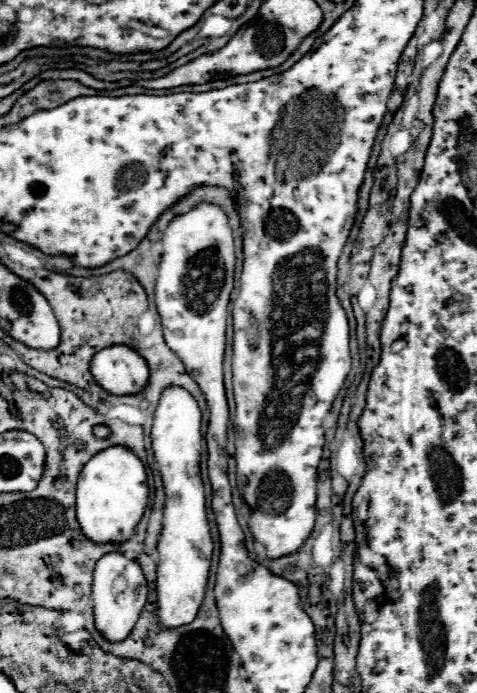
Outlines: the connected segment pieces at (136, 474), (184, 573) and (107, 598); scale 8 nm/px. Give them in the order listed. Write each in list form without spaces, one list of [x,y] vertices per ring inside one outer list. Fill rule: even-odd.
[[[112,445],[84,467],[76,489],[76,517],[84,535],[96,543],[122,543],[134,535],[148,505],[148,483],[142,461],[126,447]]]
[[[170,385],[162,391],[160,403],[154,413],[152,425],[152,449],[158,461],[158,469],[164,481],[166,491],[166,507],[164,507],[164,527],[158,541],[158,621],[164,629],[180,627],[190,623],[198,607],[202,605],[208,571],[210,571],[210,555],[212,555],[212,537],[206,519],[206,503],[204,503],[204,485],[200,479],[200,433],[202,413],[196,399],[182,387]],[[176,523],[186,523],[186,535],[180,535],[180,527]]]
[[[106,553],[106,557],[98,559],[92,583],[92,601],[94,601],[96,629],[108,641],[124,641],[130,635],[142,611],[140,607],[146,605],[146,599],[148,599],[148,585],[138,561],[128,559],[124,553]]]

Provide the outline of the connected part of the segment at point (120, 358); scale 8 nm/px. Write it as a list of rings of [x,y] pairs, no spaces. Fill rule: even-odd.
[[[114,345],[106,347],[92,359],[94,379],[114,395],[132,395],[144,389],[148,383],[146,361],[130,347]]]

